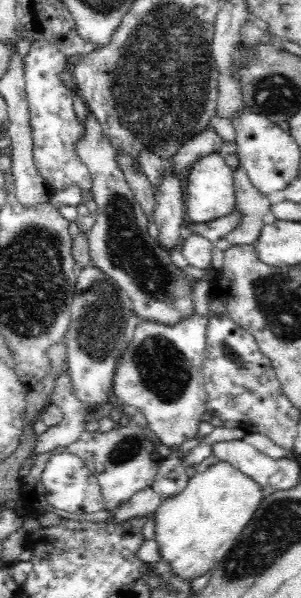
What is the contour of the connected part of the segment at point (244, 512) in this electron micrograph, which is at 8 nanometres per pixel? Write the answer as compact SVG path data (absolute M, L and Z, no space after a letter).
M219 461L207 466L203 472L195 473L180 494L162 499L153 514L154 540L158 543L161 561L172 567L174 575L190 582L211 571L227 556L265 495L255 480L226 461Z

